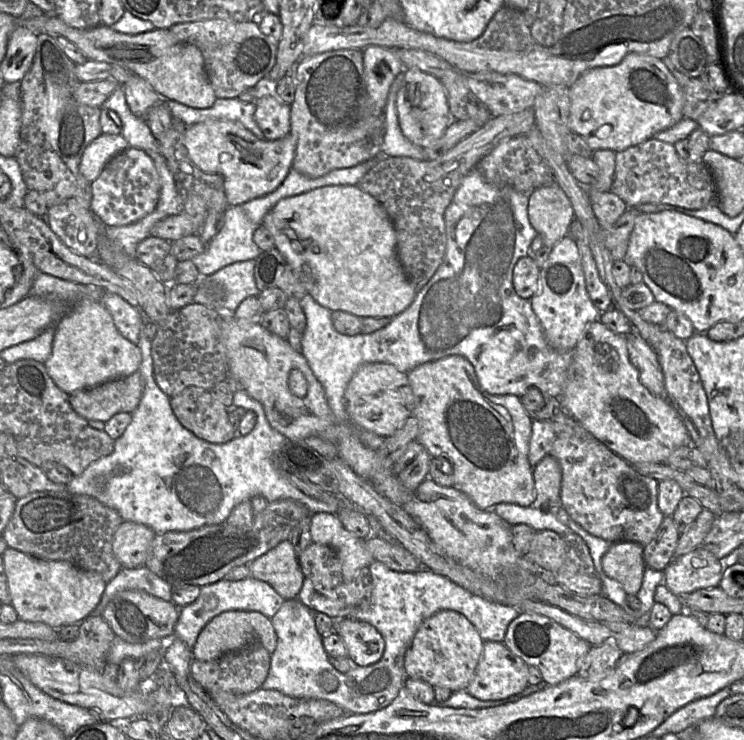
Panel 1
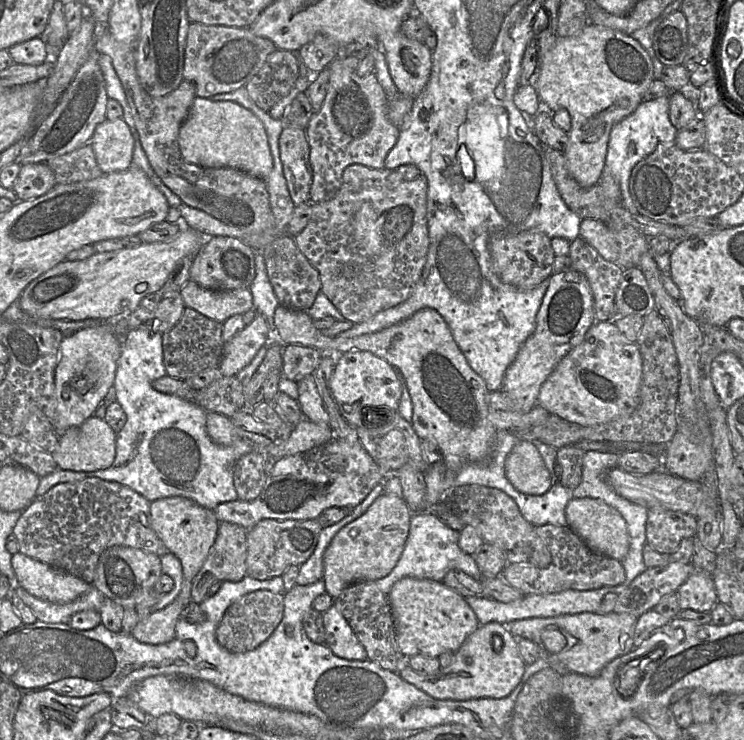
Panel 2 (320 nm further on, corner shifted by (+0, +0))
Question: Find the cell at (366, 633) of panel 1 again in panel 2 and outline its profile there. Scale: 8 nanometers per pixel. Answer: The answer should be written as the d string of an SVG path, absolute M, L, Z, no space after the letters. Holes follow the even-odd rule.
M489 622L479 627L455 652L452 662L439 668L434 674L421 674L409 665L398 675L433 698L439 700L469 700L477 698L503 698L509 695L520 682L526 664L517 648L517 638L506 625ZM500 636L501 644L493 637Z

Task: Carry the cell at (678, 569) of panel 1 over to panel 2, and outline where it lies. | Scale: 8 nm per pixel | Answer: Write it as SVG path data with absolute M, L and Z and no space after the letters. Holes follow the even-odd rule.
M693 570L676 593L680 611L690 609L709 613L718 603L713 579L703 572Z

